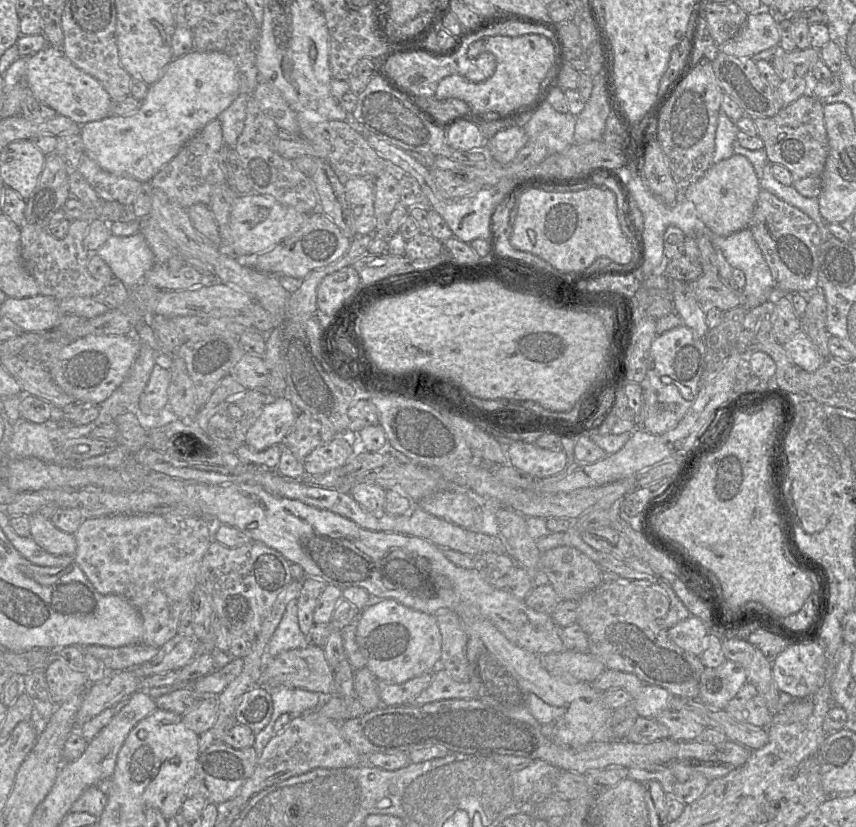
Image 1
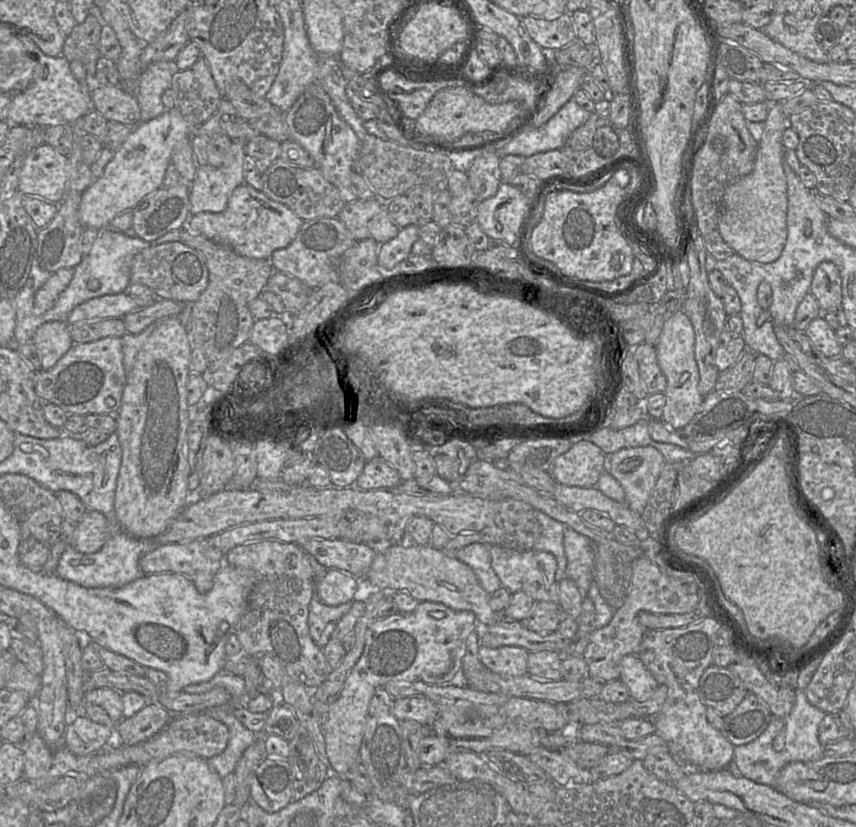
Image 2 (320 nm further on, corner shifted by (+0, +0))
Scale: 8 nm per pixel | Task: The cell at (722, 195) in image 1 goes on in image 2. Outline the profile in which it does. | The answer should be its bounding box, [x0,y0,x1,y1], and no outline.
[718,103,789,263]

